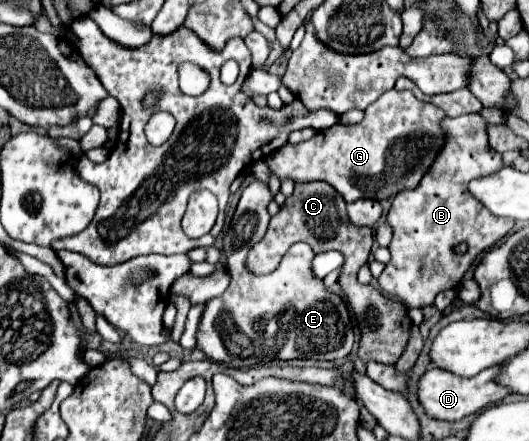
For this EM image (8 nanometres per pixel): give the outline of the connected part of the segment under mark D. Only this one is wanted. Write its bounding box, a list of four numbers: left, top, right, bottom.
[416,366,510,422]

